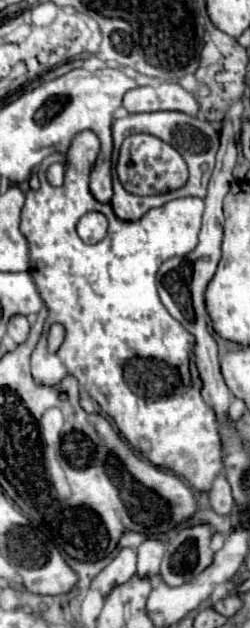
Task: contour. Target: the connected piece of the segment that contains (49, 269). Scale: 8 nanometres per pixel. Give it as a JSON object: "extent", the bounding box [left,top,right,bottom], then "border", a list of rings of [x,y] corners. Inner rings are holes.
{"extent":[20,130,222,492],"border":[[[84,130],[76,134],[66,152],[54,152],[42,160],[38,168],[40,188],[26,192],[20,232],[26,236],[30,246],[30,274],[34,276],[40,298],[48,308],[42,336],[32,352],[32,376],[36,382],[48,386],[58,384],[64,376],[74,376],[100,404],[102,412],[116,422],[118,430],[136,452],[144,454],[152,464],[168,468],[176,476],[186,478],[192,488],[208,492],[212,480],[222,470],[216,416],[212,416],[212,408],[204,404],[200,386],[196,384],[200,378],[194,366],[194,338],[178,320],[168,314],[154,284],[156,272],[164,260],[172,256],[186,256],[196,248],[204,200],[178,198],[160,208],[148,210],[138,222],[124,222],[114,214],[108,202],[98,202],[90,192],[90,174],[98,154],[100,140],[94,132]],[[54,162],[62,162],[66,166],[64,184],[60,188],[54,188],[46,182],[46,170]],[[90,210],[104,212],[110,222],[106,238],[92,246],[84,244],[76,234],[78,220]],[[52,324],[62,324],[66,330],[64,344],[54,354],[46,348],[48,328]]]}

